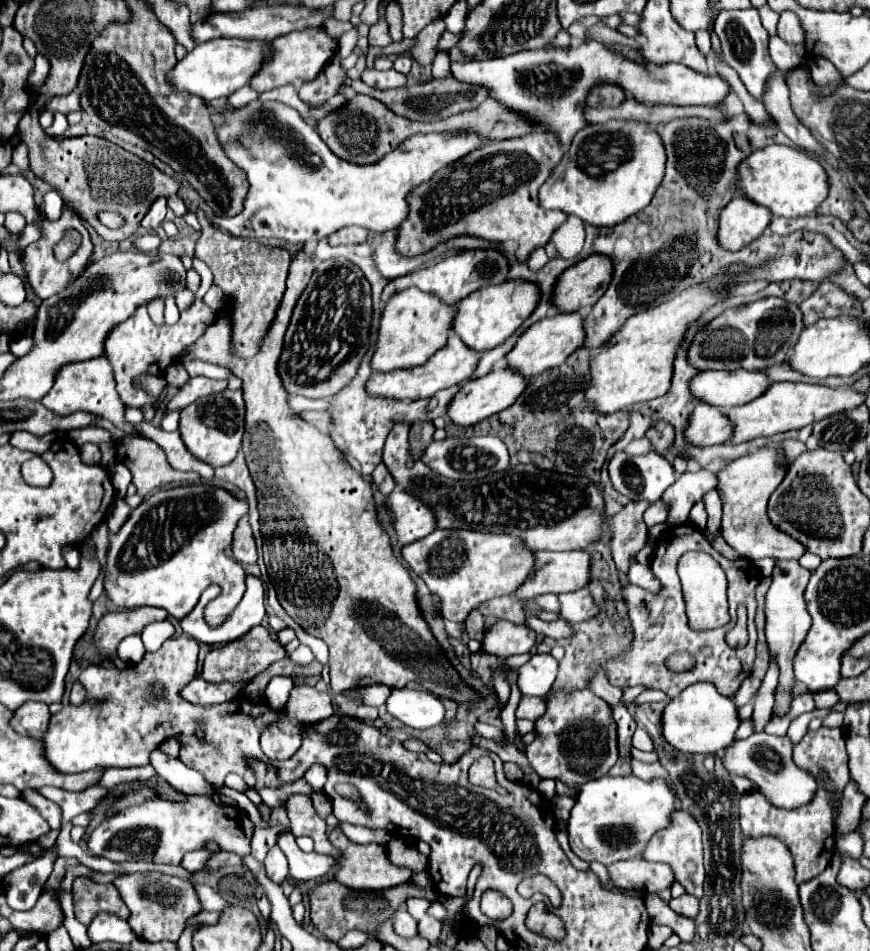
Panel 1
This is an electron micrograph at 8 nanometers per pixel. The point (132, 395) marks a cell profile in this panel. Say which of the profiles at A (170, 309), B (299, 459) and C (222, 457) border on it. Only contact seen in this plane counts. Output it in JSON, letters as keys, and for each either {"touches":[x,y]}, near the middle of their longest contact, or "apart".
{"A":{"touches":[175,322]},"B":{"touches":[197,338]},"C":"apart"}

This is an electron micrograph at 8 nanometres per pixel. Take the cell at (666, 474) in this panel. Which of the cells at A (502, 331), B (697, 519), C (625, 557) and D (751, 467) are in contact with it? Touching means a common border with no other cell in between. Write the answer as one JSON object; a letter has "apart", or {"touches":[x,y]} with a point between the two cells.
{"A":"apart","B":"apart","C":{"touches":[641,500]},"D":"apart"}

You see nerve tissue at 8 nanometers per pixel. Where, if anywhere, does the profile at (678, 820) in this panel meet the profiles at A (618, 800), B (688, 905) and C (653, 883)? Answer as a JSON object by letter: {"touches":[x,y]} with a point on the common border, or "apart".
{"A":{"touches":[658,831]},"B":{"touches":[692,894]},"C":{"touches":[663,863]}}

